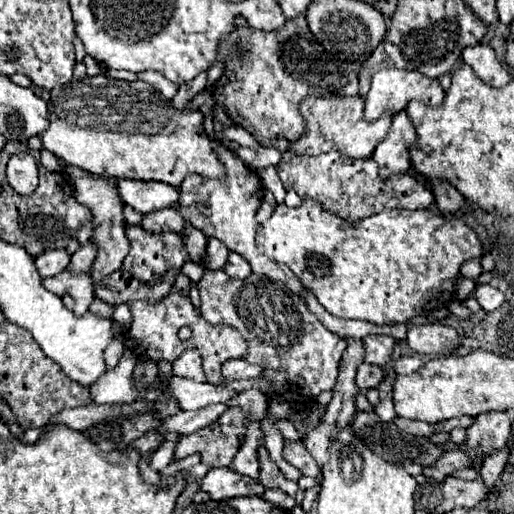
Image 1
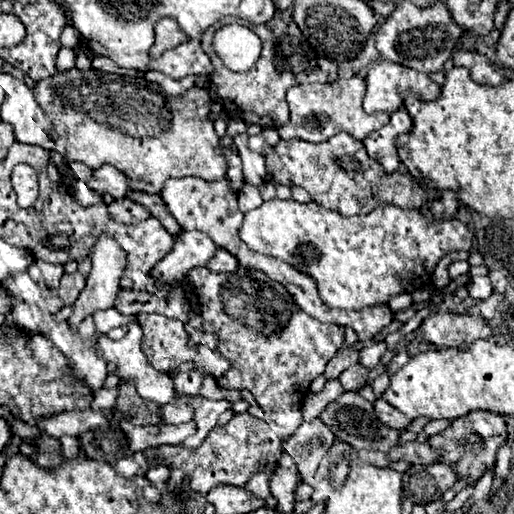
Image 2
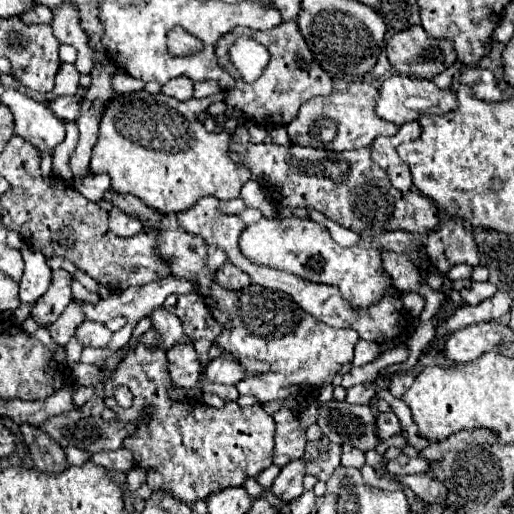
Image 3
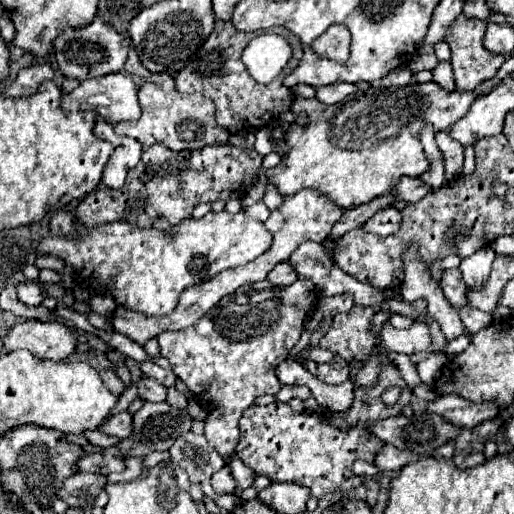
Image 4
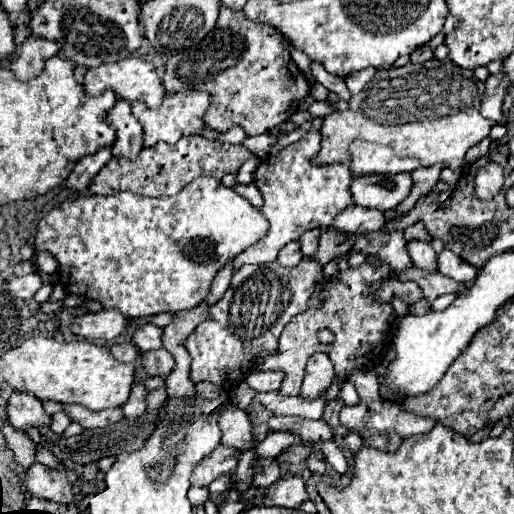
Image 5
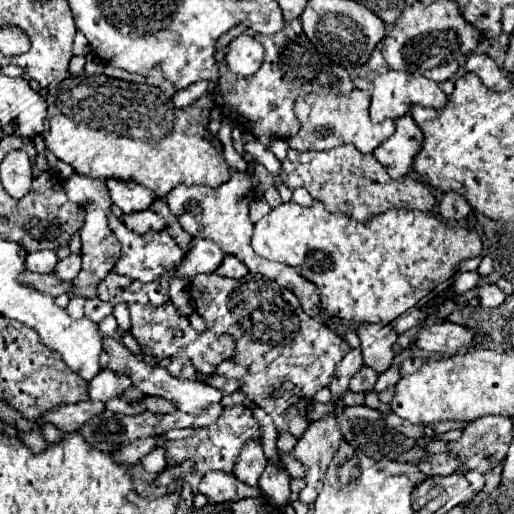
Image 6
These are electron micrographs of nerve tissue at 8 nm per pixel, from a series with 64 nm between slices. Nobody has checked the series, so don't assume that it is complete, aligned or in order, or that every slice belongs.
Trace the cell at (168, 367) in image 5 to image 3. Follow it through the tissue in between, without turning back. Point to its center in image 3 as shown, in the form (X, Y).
(357, 394)

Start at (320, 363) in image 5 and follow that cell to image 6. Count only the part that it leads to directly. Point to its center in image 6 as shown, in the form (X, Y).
(181, 367)

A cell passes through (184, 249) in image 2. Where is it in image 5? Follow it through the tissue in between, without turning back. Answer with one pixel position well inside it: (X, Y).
(308, 242)

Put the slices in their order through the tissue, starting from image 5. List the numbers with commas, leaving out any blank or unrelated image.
5, 1, 6, 2, 4, 3

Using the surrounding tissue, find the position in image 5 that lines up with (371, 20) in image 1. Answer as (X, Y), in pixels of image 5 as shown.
(154, 14)

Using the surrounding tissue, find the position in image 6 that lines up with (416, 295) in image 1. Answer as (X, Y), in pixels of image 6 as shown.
(418, 293)

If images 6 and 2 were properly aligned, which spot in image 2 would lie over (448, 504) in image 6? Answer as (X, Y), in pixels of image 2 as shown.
(440, 495)

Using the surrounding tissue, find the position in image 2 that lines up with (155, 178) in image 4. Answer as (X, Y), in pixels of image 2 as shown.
(350, 169)

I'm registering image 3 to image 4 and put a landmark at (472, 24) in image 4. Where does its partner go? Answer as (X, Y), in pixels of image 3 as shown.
(41, 24)

